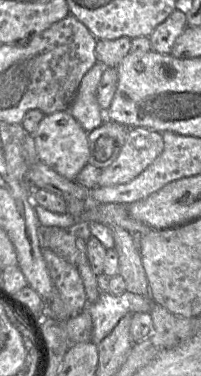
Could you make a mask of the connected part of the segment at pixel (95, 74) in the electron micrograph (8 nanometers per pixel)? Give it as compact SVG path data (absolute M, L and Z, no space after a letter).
M100 62L94 64L81 80L67 109L86 132L96 129L106 120L105 111L101 110L97 101L97 89L106 68Z

